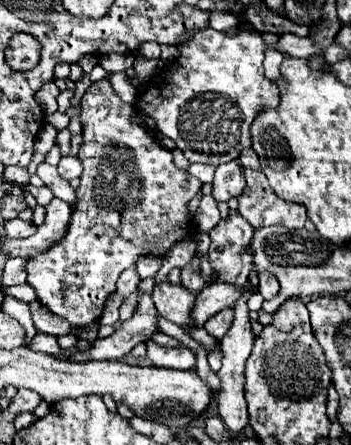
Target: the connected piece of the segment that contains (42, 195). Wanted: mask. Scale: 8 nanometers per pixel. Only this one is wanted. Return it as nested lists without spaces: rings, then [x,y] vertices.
[[[24,185],[24,189],[28,189],[36,199],[38,199],[38,205],[46,205],[54,195],[52,195],[52,191],[48,189],[48,187],[42,187],[42,189],[36,189],[36,187],[32,187],[32,185]]]

